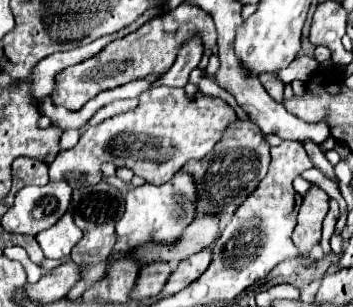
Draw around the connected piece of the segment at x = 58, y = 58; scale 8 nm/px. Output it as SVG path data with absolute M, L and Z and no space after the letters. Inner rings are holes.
M107 35L107 37L101 37L85 47L77 47L77 49L71 49L71 51L61 51L61 53L55 53L51 57L45 57L43 61L39 61L31 75L25 79L29 85L31 85L31 95L41 101L49 95L49 91L53 89L55 85L55 75L61 73L61 69L69 67L69 65L75 65L75 63L81 63L93 55L97 55L109 41L113 41L115 37L113 35Z

